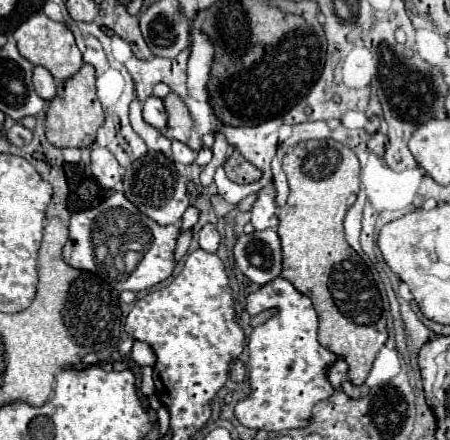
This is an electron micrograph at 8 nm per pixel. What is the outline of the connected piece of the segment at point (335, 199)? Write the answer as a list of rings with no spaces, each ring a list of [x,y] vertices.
[[[308,140],[298,144],[284,156],[282,168],[288,176],[288,186],[290,186],[288,202],[280,208],[280,216],[278,216],[280,218],[278,236],[282,240],[282,256],[284,256],[282,276],[288,282],[292,282],[296,290],[312,298],[312,304],[320,320],[318,342],[326,350],[332,350],[332,354],[348,362],[348,380],[354,386],[360,386],[364,384],[378,350],[386,344],[388,334],[386,334],[386,320],[382,320],[380,292],[374,284],[372,272],[344,240],[344,226],[342,226],[344,214],[356,202],[356,192],[358,192],[358,172],[360,172],[358,158],[348,146],[340,142]]]

